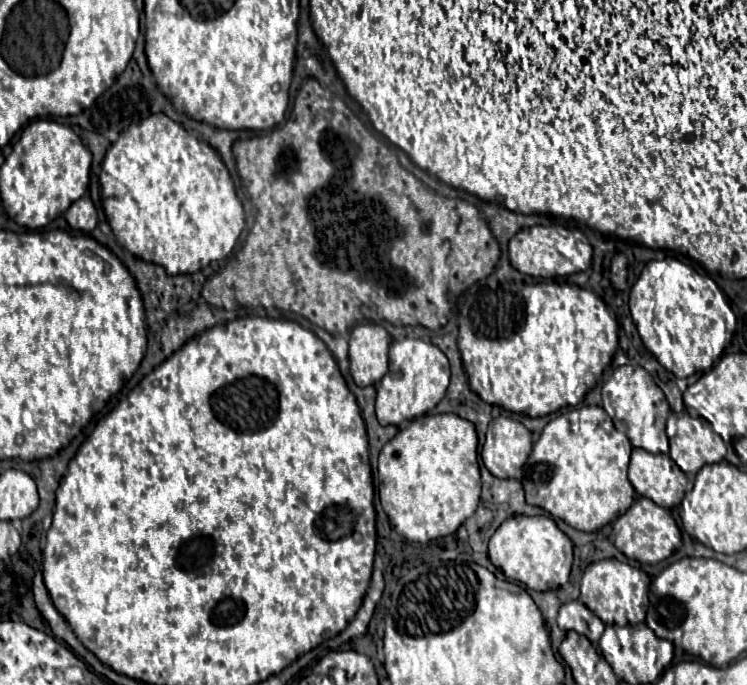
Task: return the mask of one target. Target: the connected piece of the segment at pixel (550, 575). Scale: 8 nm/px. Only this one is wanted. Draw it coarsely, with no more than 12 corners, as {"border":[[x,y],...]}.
{"border":[[513,516],[489,540],[507,580],[555,590],[573,544],[547,516]]}

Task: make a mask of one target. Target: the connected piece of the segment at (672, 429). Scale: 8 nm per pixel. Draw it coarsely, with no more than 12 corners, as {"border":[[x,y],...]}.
{"border":[[703,418],[667,419],[669,456],[685,474],[721,462],[727,446]]}

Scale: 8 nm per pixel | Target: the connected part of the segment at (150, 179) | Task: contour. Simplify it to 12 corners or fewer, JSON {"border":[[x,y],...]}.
{"border":[[165,114],[107,150],[123,248],[169,274],[231,254],[245,212],[219,154]]}

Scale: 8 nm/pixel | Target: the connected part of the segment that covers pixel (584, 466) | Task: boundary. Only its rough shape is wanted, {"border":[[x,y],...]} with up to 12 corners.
{"border":[[601,406],[553,418],[527,504],[597,532],[633,504],[631,442]]}

